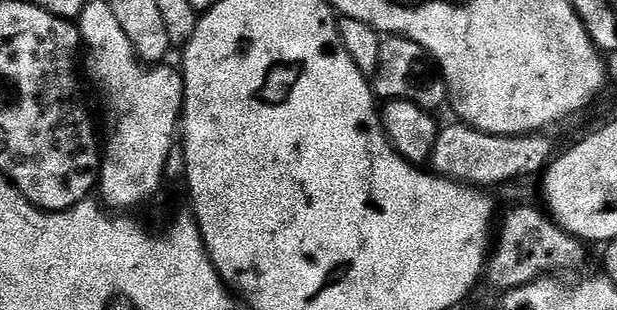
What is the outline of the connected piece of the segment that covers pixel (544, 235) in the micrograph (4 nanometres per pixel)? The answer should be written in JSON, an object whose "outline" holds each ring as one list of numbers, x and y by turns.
{"outline":[[516,205,504,218,499,218,486,266,486,281,499,291,517,289,560,271,556,269,576,269,583,263,585,242,567,233,543,208,540,209]]}

